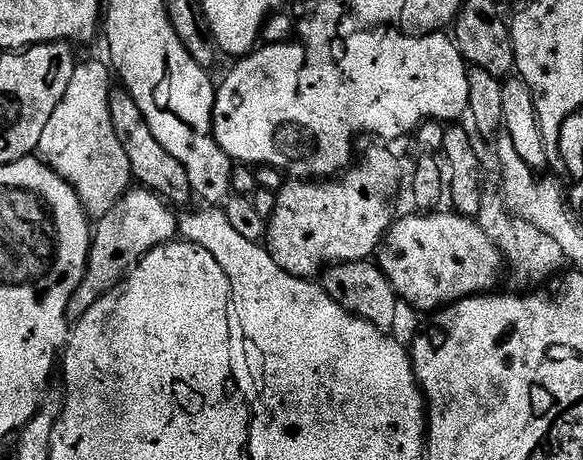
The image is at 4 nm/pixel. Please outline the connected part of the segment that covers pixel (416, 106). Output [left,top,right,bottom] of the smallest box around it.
[213,16,469,182]

